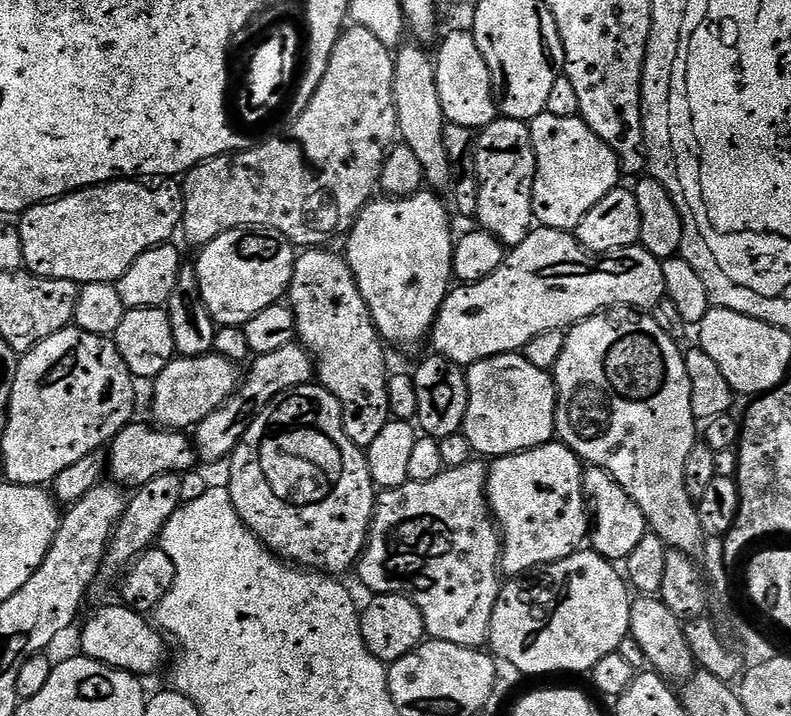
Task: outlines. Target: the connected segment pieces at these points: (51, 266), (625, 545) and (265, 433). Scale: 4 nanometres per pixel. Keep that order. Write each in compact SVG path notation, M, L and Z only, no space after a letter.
M125 178L110 184L97 184L95 188L82 188L59 196L57 200L45 200L43 204L27 208L19 217L24 268L33 276L69 280L81 286L94 282L115 284L148 248L169 243L181 227L183 218L184 190L176 182L141 182L136 178Z
M585 467L584 495L590 501L590 512L594 517L590 528L591 551L613 562L627 561L628 556L634 554L634 546L638 546L638 542L642 542L642 538L649 535L648 519L642 514L634 498L630 498L630 494L622 490L619 482L601 468Z
M309 382L307 384L299 384L296 388L289 388L282 395L275 396L269 402L268 407L249 424L246 434L240 440L240 445L232 451L231 464L232 469L228 472L226 487L234 506L238 510L238 514L244 524L281 560L287 560L293 565L303 566L309 570L323 570L328 574L348 572L351 568L353 571L357 567L360 555L364 553L364 546L368 542L368 531L372 525L372 515L376 509L378 489L372 483L372 475L368 469L368 457L365 449L360 448L346 434L344 411L338 402L338 398L334 398L334 394L330 394L326 389L321 388L319 383Z

